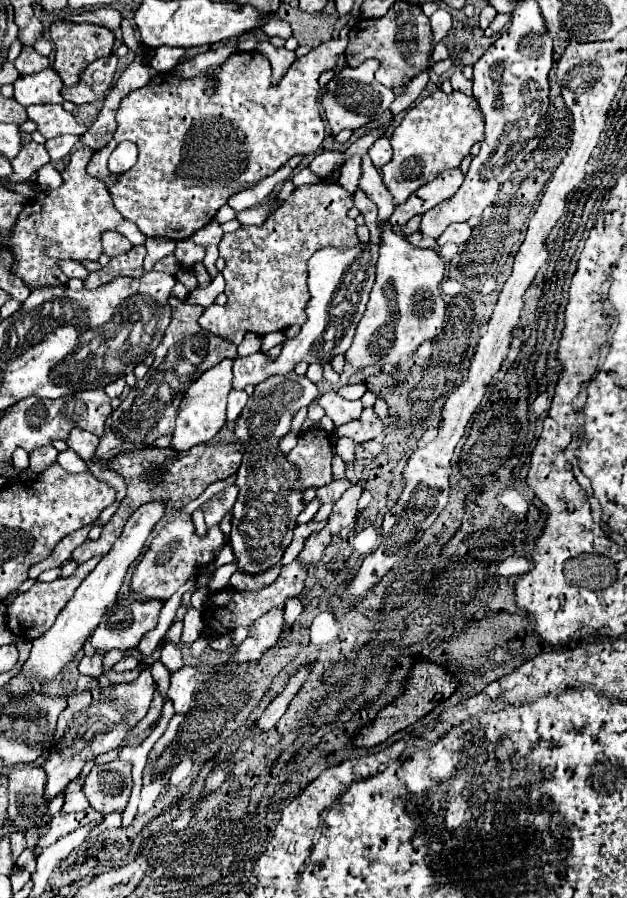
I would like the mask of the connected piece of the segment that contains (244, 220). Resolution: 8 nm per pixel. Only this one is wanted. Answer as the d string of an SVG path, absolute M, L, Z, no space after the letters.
M264 203L264 205L258 205L254 209L246 209L246 211L238 211L236 213L236 219L242 223L242 225L262 225L270 213L272 205L270 203Z

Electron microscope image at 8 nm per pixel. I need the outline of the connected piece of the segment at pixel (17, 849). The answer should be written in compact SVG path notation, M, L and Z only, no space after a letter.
M14 831L10 835L10 845L12 845L12 857L16 859L24 849L26 849L26 837L22 831Z

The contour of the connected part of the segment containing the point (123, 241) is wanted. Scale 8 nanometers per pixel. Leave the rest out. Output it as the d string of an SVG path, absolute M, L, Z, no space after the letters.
M104 231L100 235L100 239L102 239L102 249L108 257L116 257L116 255L128 253L128 249L132 249L132 243L116 231Z

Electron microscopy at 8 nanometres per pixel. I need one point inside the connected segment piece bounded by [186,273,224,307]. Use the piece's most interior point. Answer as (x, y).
(205, 296)

